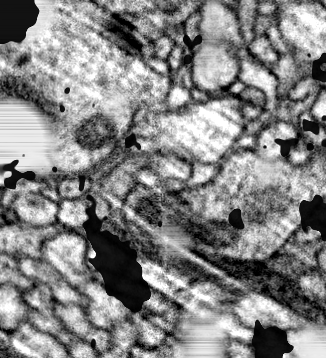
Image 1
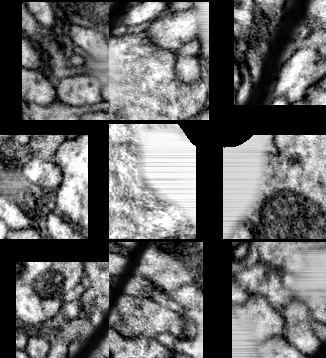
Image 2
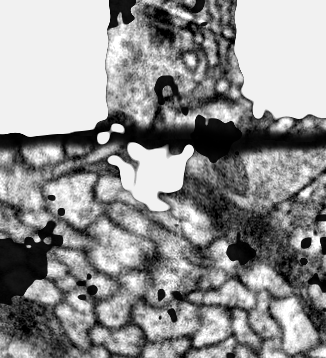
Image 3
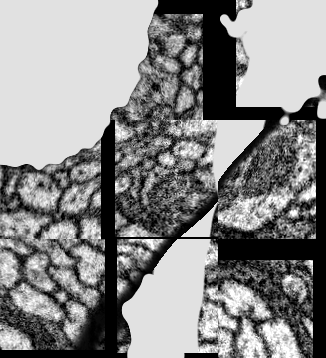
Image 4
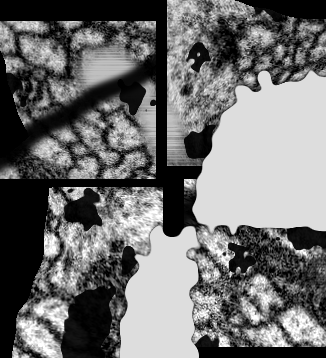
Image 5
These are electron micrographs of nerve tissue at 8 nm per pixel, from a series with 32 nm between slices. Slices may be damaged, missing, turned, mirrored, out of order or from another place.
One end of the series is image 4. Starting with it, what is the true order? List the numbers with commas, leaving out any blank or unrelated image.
4, 1, 5, 3, 2

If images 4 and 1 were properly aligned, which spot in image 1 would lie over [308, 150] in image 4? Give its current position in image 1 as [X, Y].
[304, 189]

